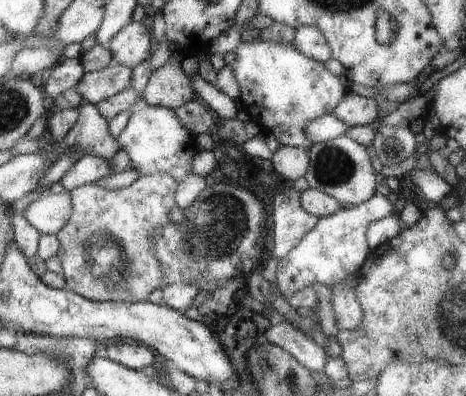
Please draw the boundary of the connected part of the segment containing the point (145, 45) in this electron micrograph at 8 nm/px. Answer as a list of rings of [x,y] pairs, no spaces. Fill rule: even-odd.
[[[131,21],[111,37],[106,47],[115,62],[132,69],[148,58],[149,40],[148,23]]]

